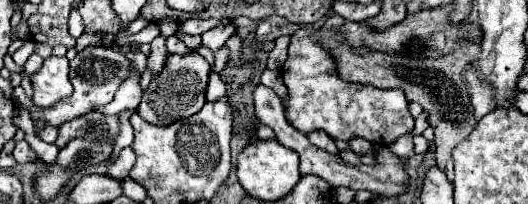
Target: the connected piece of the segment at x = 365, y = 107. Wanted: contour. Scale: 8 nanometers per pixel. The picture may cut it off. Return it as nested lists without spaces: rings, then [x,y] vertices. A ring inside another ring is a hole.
[[[299,28],[289,42],[289,58],[281,68],[283,82],[289,90],[287,120],[299,132],[325,130],[333,140],[345,140],[359,136],[373,144],[393,144],[399,136],[413,132],[413,116],[407,108],[407,98],[403,90],[381,90],[375,86],[363,86],[345,82],[337,76],[335,60],[329,56],[321,44],[313,42],[311,28]]]

